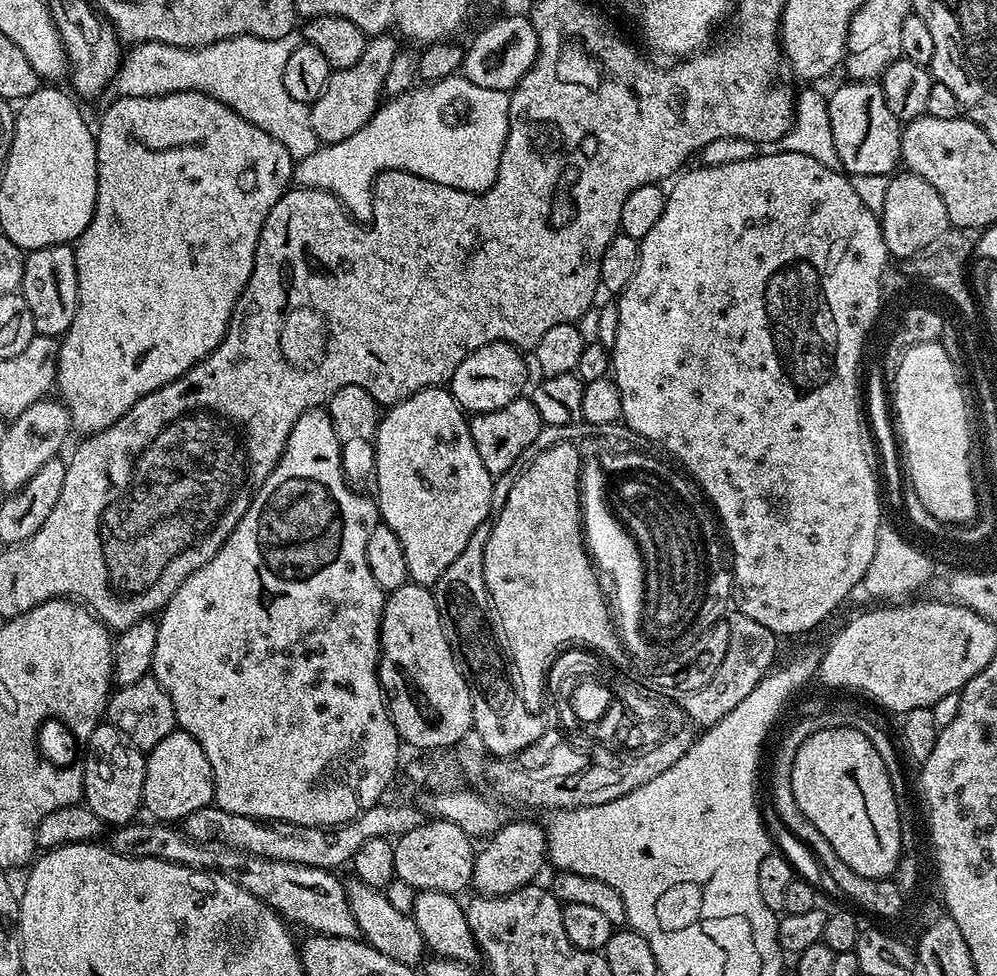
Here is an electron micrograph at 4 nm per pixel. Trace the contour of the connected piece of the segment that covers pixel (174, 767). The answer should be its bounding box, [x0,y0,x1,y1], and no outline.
[143,732,215,822]

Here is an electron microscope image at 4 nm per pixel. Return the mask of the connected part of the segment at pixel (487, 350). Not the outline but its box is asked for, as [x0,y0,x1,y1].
[450,344,528,414]

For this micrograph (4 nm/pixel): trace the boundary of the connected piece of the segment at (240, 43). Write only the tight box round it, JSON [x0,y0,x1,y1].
[114,31,318,161]

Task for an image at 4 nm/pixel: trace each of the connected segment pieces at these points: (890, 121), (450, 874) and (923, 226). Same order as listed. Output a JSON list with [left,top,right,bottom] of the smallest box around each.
[[827,80,902,177],[394,819,477,894],[879,170,950,257]]

